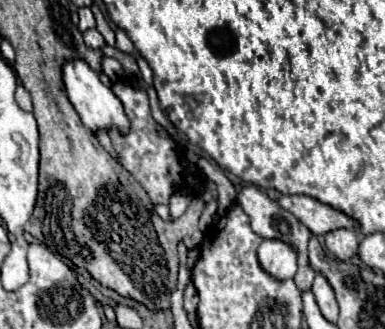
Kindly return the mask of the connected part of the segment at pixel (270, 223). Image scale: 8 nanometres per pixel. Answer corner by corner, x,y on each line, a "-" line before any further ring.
244,186
240,192
238,192
238,204
242,206
242,210
250,216
250,224
252,224
252,230
262,236
262,238
274,238
274,240
282,240
286,244
290,244
290,248
296,252
298,256
298,272
294,276
294,282
298,286
300,292
306,292
312,288
312,280
316,276
316,272
312,270
312,266
308,264
308,240
310,240
310,230
300,222
296,220
290,212
282,210
274,200
270,200
264,192
260,192
256,186

